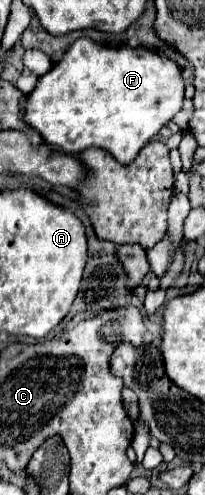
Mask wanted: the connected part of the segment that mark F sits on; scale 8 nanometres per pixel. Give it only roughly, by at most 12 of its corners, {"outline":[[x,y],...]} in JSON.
{"outline":[[80,37],[24,121],[120,163],[182,109],[182,69]]}

